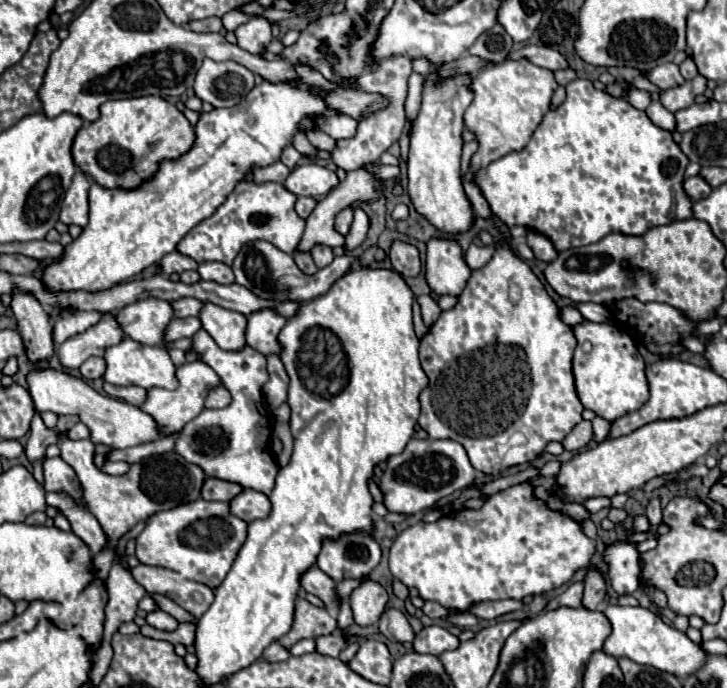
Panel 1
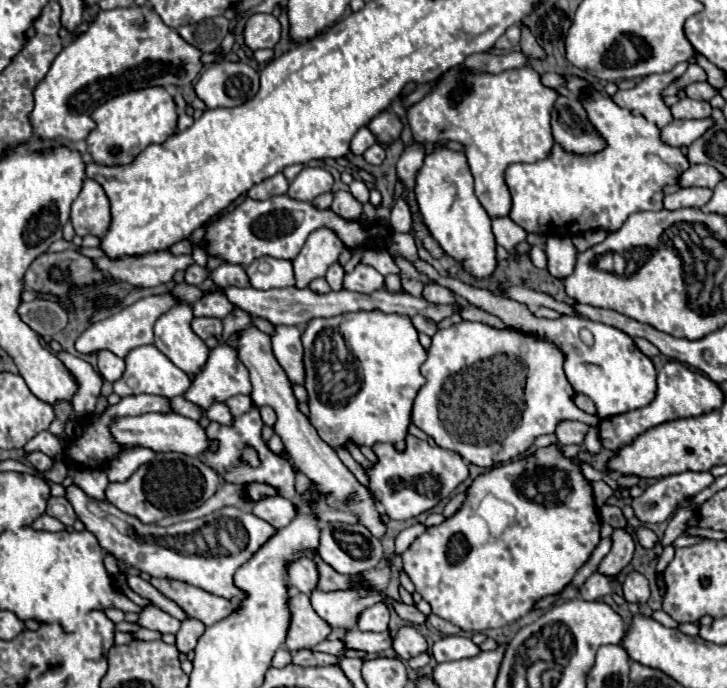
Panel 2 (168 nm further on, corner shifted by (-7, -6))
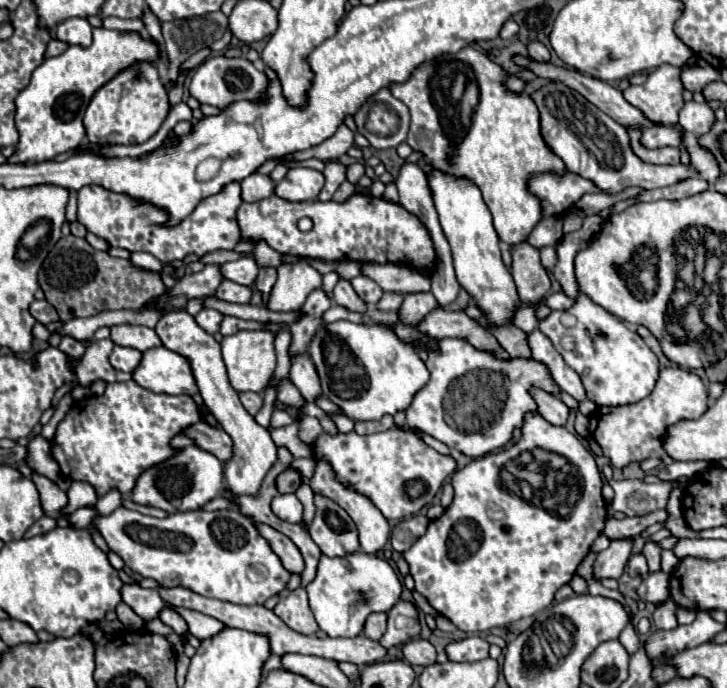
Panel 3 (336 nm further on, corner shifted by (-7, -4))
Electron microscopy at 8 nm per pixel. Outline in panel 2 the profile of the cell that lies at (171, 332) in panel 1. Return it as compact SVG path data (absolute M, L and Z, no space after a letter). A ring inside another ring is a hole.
M194 318L192 320L192 330L202 338L210 338L210 336L220 336L222 334L222 320L220 318Z

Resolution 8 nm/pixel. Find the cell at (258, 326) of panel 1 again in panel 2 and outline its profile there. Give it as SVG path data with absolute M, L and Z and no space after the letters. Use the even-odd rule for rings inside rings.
M276 326L276 334L272 336L274 356L294 384L304 384L306 378L302 364L304 350L300 336L302 336L300 328L284 328L284 326Z

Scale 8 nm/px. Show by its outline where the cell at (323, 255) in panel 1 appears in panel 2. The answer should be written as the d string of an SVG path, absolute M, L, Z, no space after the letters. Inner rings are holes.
M334 262L330 268L328 268L328 274L326 274L326 280L330 284L332 290L342 290L342 278L344 278L344 270L338 262Z

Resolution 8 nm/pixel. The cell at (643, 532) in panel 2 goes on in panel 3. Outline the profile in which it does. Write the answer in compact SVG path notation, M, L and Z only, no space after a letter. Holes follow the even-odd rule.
M648 540L648 542L644 544L642 554L644 554L646 560L648 560L648 568L650 568L650 572L660 570L660 552L662 552L662 548L660 548L658 542L650 542L650 540Z

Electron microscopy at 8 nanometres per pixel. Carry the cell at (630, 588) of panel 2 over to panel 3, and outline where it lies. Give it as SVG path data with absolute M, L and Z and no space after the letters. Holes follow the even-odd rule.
M662 570L650 574L648 578L642 580L642 584L638 586L636 592L638 592L640 600L644 600L644 602L656 604L656 602L668 600L668 596L670 596L668 594L668 574L664 574Z

